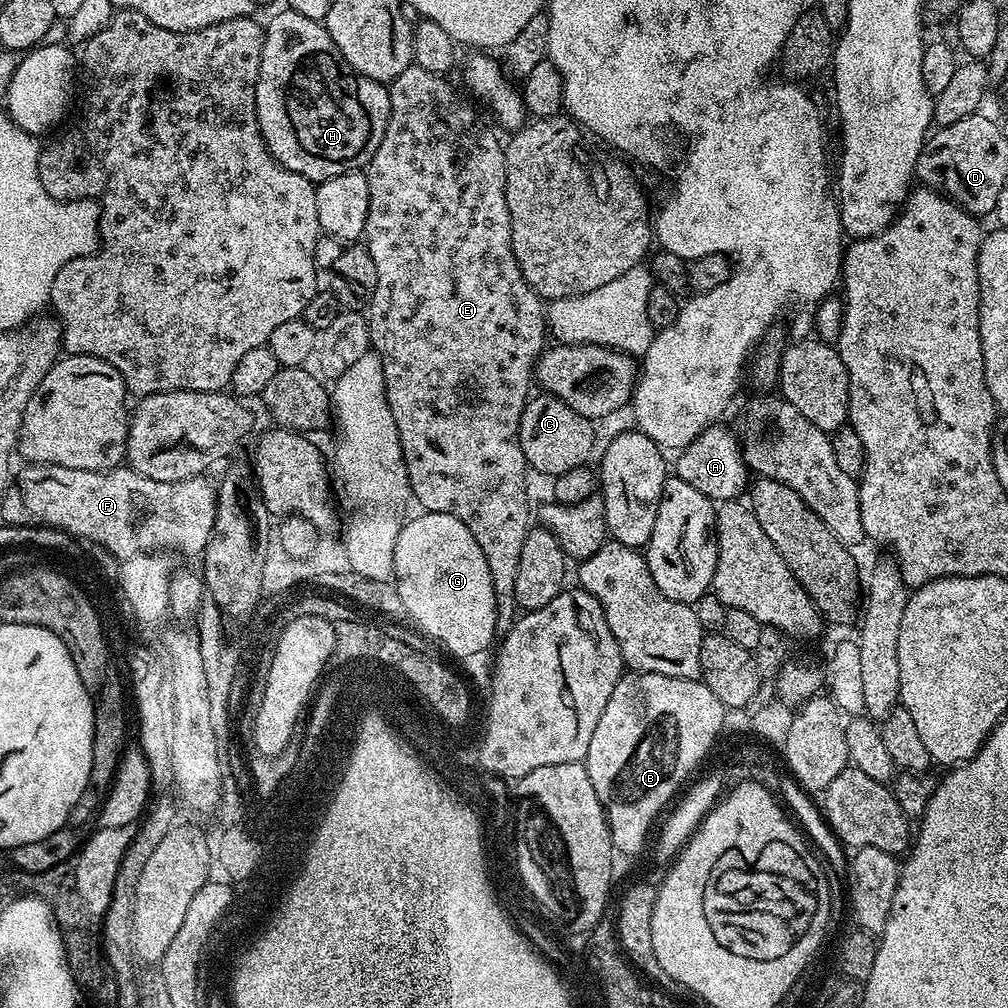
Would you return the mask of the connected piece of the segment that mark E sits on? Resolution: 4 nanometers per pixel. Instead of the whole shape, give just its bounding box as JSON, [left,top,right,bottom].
[362,63,546,634]

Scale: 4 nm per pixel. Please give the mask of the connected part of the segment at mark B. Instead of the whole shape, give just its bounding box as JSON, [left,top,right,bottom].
[582,670,726,851]

